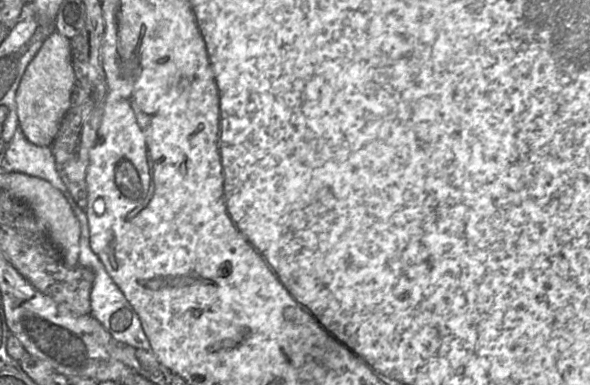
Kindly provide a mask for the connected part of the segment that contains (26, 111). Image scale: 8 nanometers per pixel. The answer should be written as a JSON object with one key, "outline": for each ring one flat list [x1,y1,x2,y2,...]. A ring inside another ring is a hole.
{"outline":[[54,31,27,66,16,92,19,127,29,142,51,147,69,109,74,82,70,39]]}

